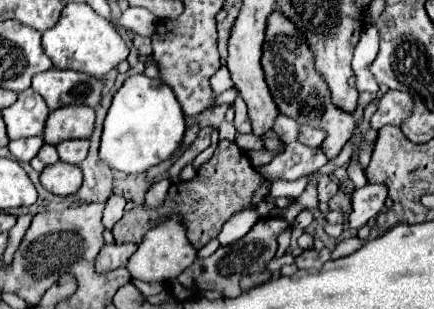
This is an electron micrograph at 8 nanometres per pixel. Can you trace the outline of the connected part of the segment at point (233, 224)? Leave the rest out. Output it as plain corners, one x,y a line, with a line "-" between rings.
248,208
248,210
236,212
236,216
232,216
232,218
222,226
222,232
218,234
220,244
230,244
230,242
242,238
242,236
256,224
258,218
260,218
260,214
256,212
256,208

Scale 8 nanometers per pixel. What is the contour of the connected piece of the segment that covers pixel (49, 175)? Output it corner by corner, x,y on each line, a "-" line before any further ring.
56,162
44,168
44,174
40,174
40,182
52,194
70,196
76,194
82,186
82,170
74,164

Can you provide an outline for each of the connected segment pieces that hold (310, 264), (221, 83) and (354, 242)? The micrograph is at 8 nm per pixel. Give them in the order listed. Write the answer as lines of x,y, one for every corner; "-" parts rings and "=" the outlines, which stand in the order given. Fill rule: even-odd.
322,248
322,250
304,250
300,256
296,256
296,266
298,268
322,268
322,264
330,260
330,250
=
222,66
222,68
210,78
210,86
212,86
214,96
218,96
218,94
222,94
224,90
228,90
228,88
234,86
232,80
230,80
230,74
228,74
228,68
226,68
226,66
=
346,238
346,240
342,240
342,242
334,248
332,258
342,258
342,256
348,256
348,254
356,252
360,246
362,246
362,240
358,240
358,238

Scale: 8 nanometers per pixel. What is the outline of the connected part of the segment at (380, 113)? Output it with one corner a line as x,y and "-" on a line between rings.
388,90
388,92
382,96
382,100
380,100
376,112
372,114
370,126
372,126
374,130
380,130
380,128
386,126
386,124
402,126
404,118
408,118
410,112
412,112
412,98
410,98
408,94
404,94
404,92

